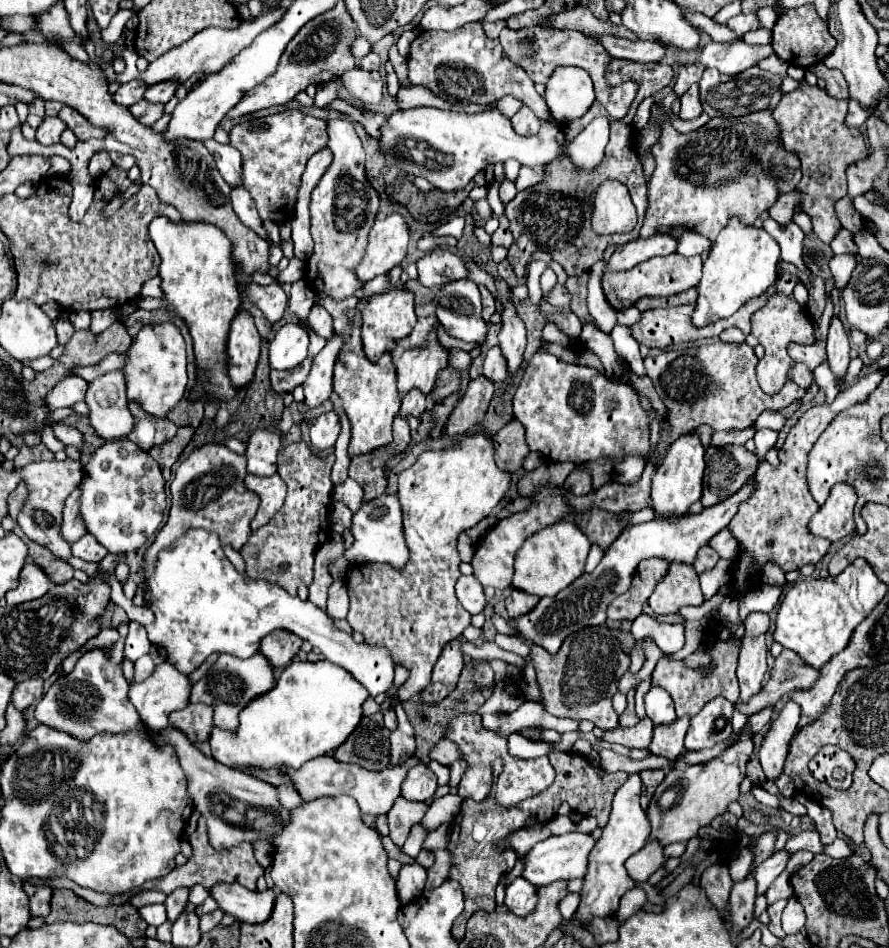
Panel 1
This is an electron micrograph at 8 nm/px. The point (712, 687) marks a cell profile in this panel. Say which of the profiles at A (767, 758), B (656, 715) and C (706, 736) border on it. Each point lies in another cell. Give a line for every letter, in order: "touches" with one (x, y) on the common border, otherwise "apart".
A: apart
B: touches (670, 697)
C: touches (711, 700)

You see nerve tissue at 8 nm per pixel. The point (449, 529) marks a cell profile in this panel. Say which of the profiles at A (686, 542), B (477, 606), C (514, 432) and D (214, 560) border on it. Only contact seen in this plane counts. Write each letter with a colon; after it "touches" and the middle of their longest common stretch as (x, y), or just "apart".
A: apart
B: touches (458, 599)
C: touches (494, 458)
D: touches (383, 646)

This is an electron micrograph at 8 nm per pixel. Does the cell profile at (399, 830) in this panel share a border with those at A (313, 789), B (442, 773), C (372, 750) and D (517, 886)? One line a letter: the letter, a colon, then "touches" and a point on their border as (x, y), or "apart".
A: touches (392, 805)
B: apart
C: apart
D: apart

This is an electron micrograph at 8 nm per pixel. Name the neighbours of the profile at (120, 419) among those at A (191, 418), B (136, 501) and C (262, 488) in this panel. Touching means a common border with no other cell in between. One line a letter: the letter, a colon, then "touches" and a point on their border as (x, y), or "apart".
A: apart
B: touches (116, 439)
C: apart

